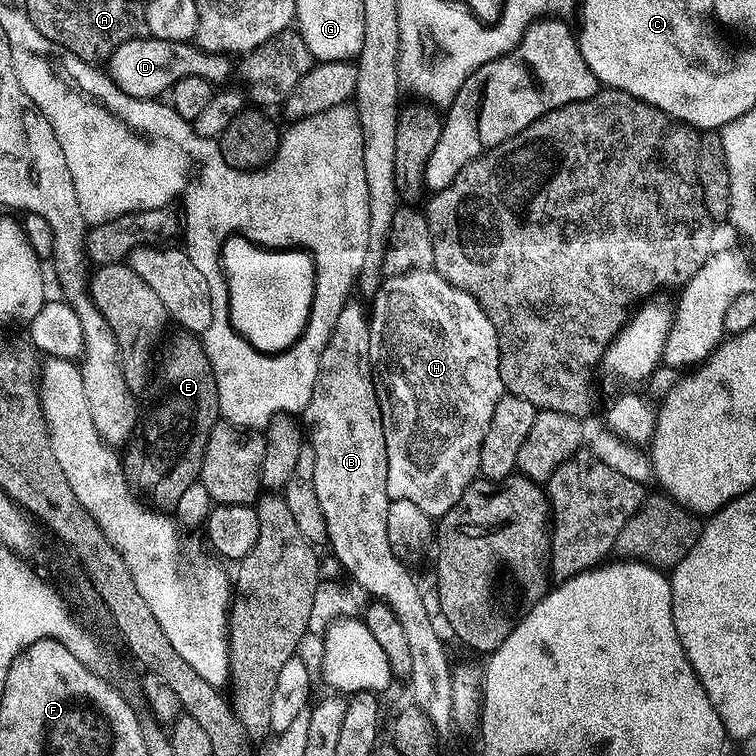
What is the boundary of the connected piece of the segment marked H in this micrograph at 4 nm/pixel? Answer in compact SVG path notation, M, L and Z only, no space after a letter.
M434 270L426 272L407 272L401 276L387 277L381 283L380 289L376 295L371 297L372 312L370 308L370 319L368 321L368 329L370 330L370 362L372 363L372 381L376 387L378 394L378 406L382 410L382 426L384 427L384 437L386 438L386 490L388 491L389 500L405 500L406 502L414 502L414 506L418 506L418 510L426 510L426 514L433 518L445 516L448 511L458 502L458 498L462 498L462 494L477 479L480 470L480 455L482 454L482 438L486 438L486 430L490 430L490 418L494 415L494 406L498 406L498 398L505 395L504 383L500 377L500 355L498 354L498 338L494 326L490 322L490 318L486 318L486 314L482 310L482 306L478 306L478 302L474 298L470 298L470 294L466 294L462 290L458 290L454 286L450 286L450 282L446 282Z

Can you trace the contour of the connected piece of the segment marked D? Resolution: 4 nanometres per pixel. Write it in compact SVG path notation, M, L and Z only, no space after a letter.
M150 35L134 40L126 40L113 49L106 60L106 71L125 94L139 100L155 100L163 97L178 78L206 78L213 86L220 86L228 76L227 55L206 52L192 42L166 42Z

